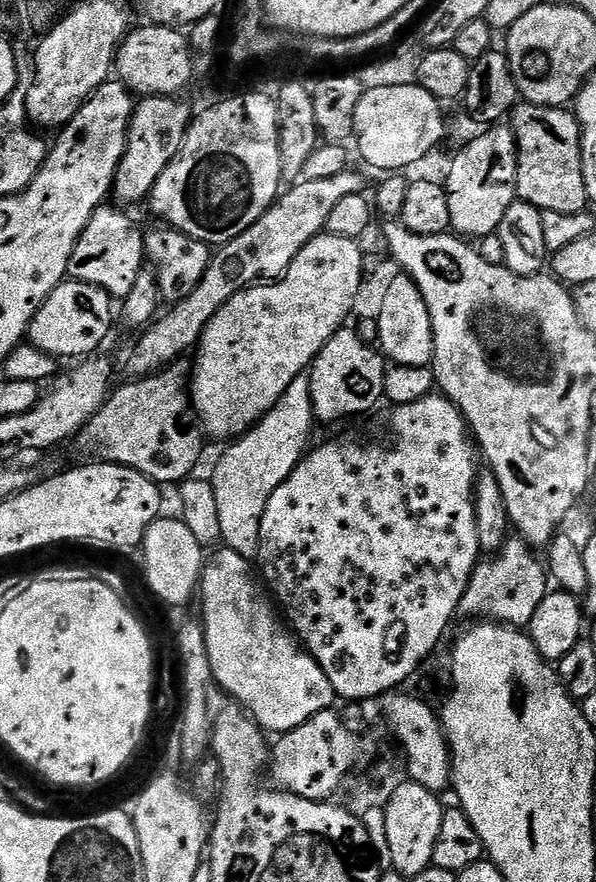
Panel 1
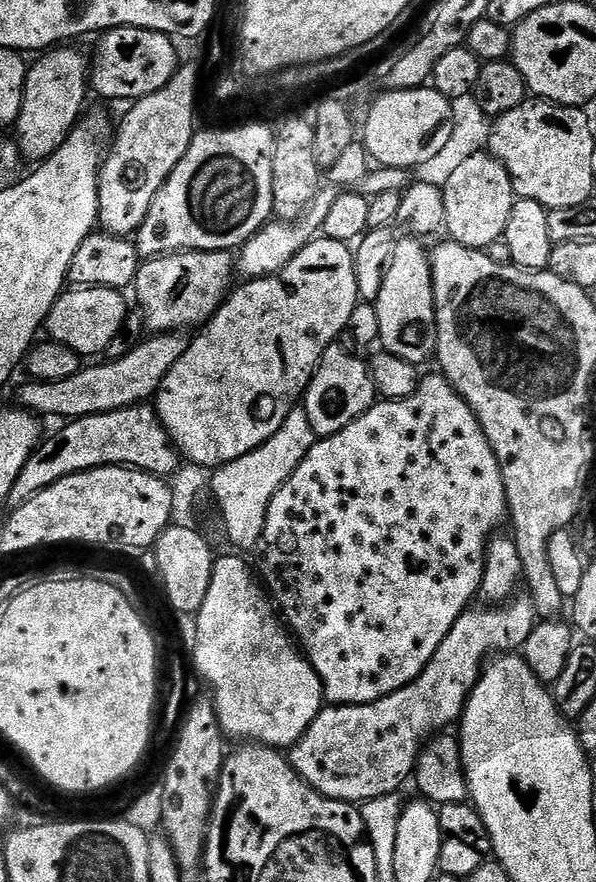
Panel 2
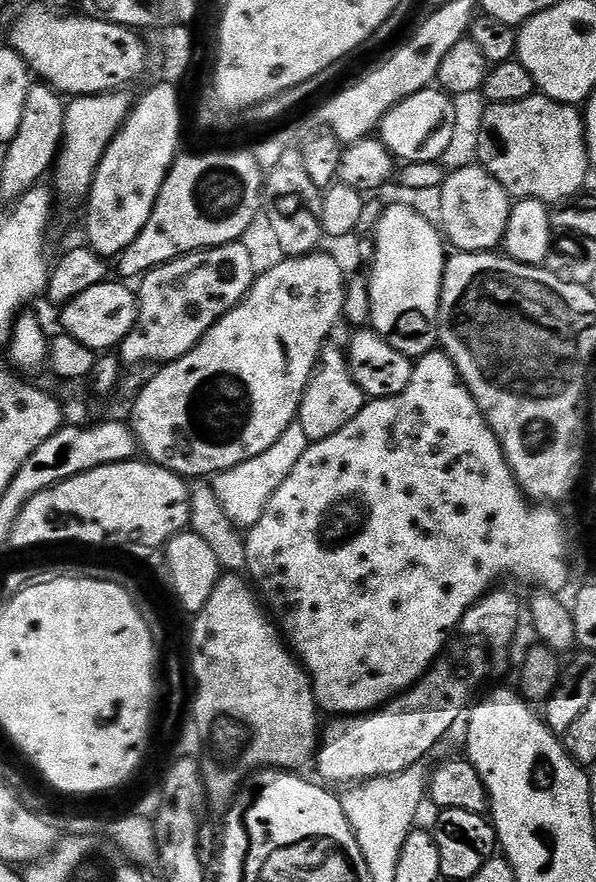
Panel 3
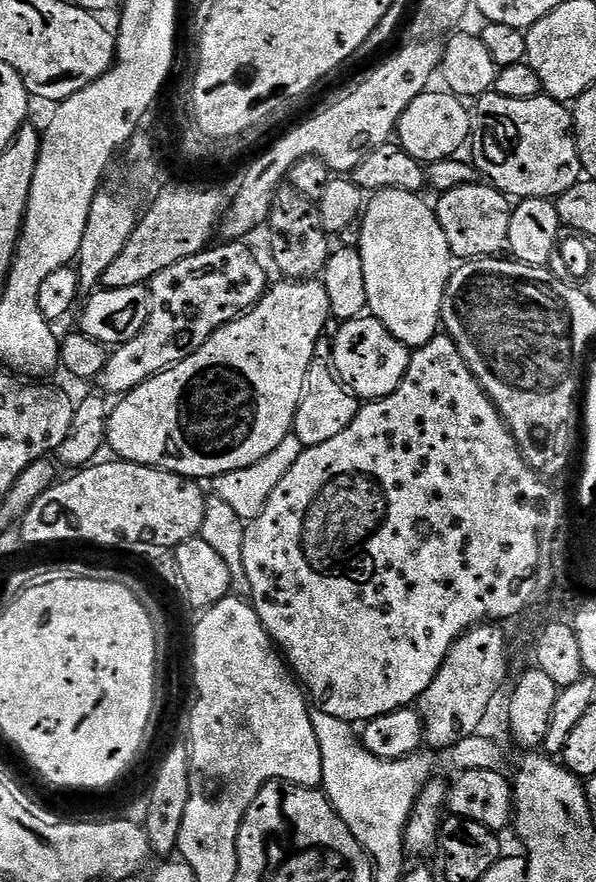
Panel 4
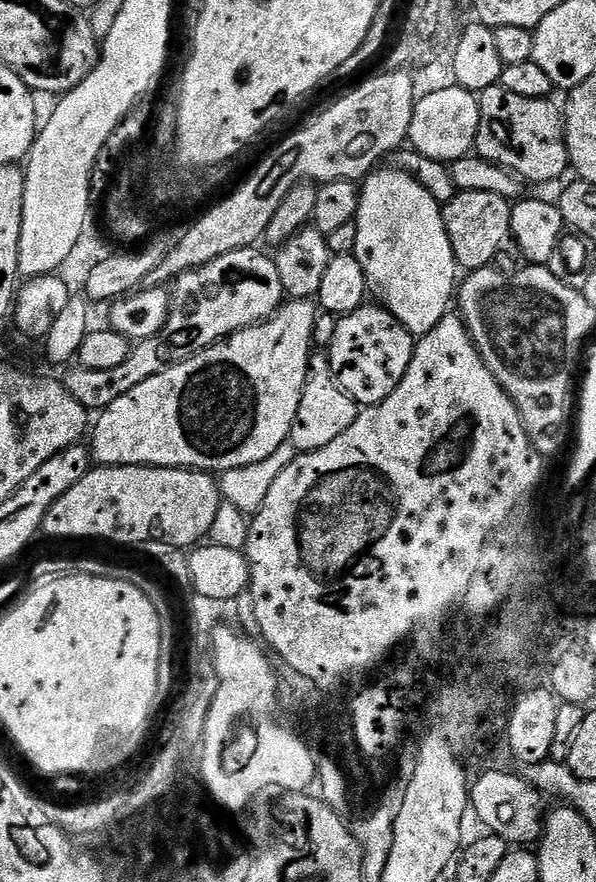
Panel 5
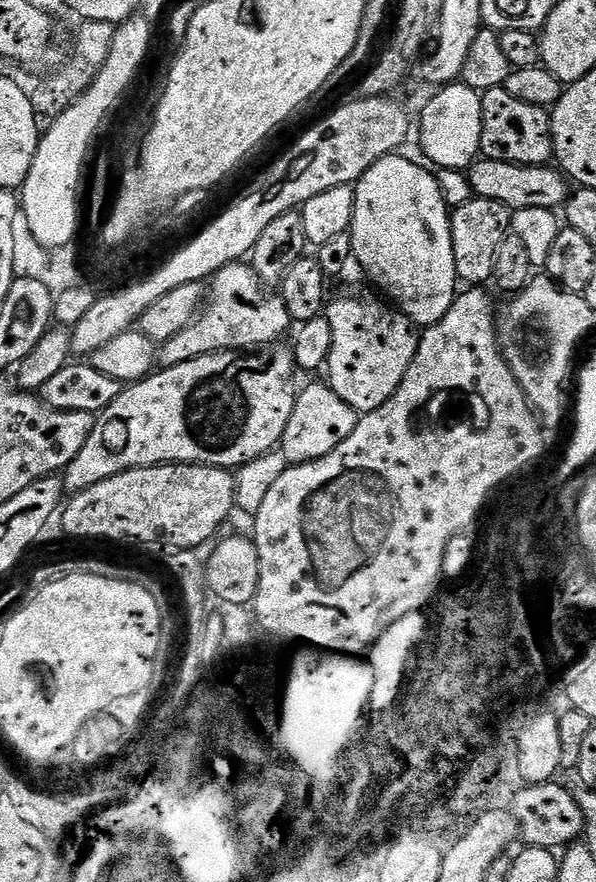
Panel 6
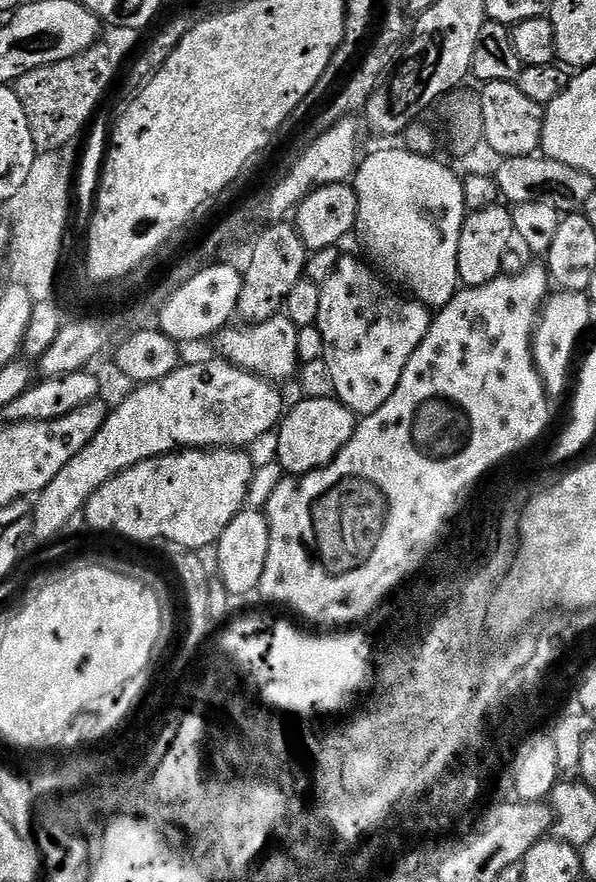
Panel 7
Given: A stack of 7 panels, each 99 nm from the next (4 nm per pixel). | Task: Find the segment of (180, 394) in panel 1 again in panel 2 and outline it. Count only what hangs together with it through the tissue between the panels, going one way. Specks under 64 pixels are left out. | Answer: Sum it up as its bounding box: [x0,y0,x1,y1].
[9,403,178,505]

